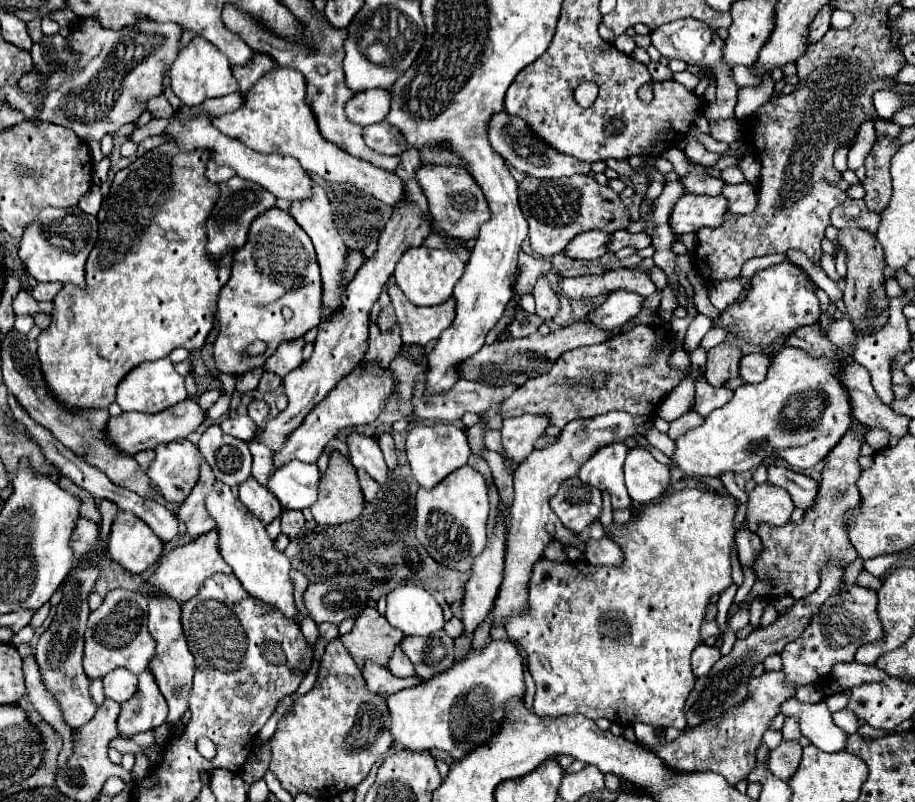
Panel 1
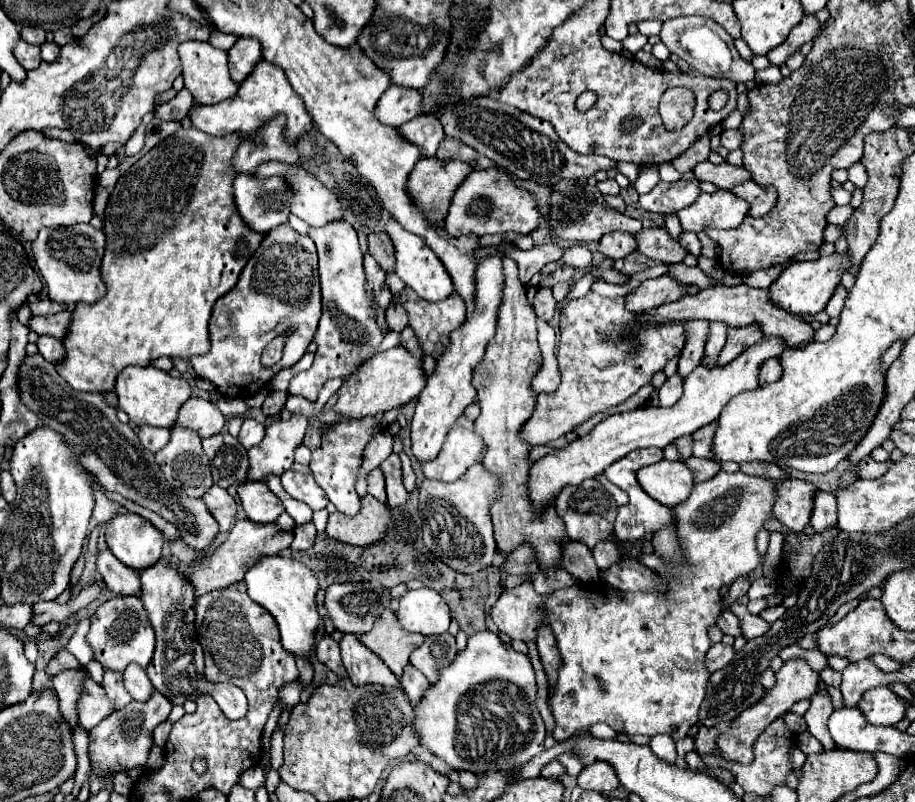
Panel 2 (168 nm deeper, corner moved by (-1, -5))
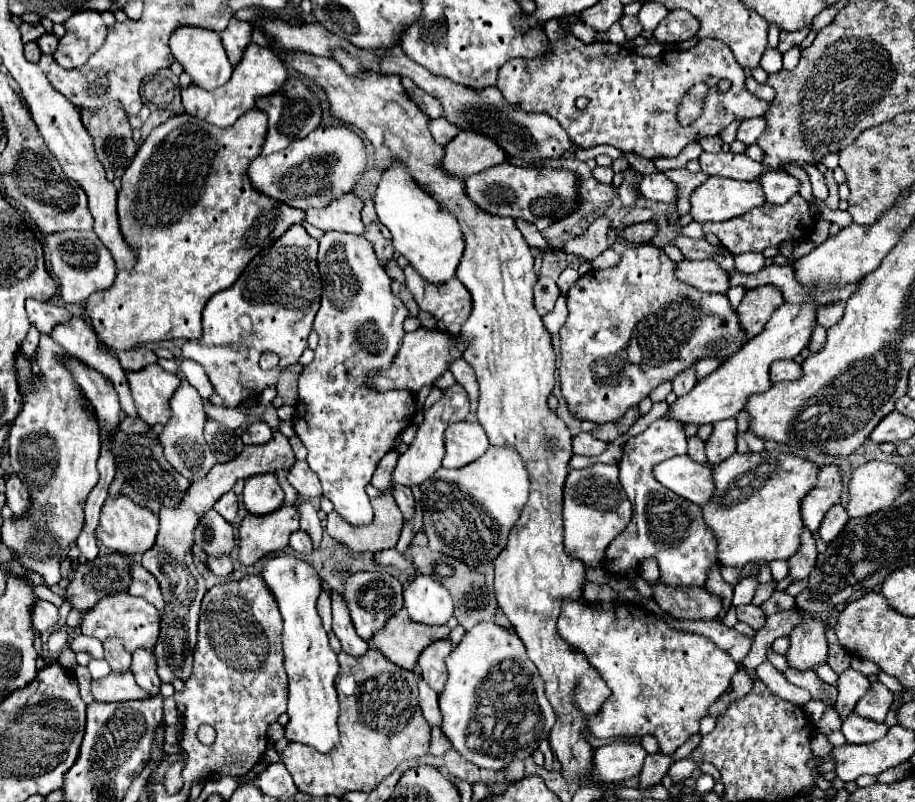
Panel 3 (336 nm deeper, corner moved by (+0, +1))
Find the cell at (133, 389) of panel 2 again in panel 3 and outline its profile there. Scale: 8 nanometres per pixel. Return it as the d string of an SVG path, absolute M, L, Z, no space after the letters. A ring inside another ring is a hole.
M148 364L140 370L126 372L138 416L154 426L170 420L170 398L180 386L176 374L166 372L160 364Z

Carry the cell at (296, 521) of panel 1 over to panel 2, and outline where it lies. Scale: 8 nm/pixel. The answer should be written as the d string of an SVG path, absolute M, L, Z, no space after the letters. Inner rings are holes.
M309 522L305 526L295 526L293 534L295 534L295 538L293 538L291 550L307 550L313 546L317 532L315 532L315 526Z

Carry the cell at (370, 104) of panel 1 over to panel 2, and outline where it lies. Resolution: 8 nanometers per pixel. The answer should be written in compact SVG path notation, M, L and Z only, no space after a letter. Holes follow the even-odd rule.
M391 84L377 104L377 118L389 126L401 126L419 116L421 106L423 104L419 90Z

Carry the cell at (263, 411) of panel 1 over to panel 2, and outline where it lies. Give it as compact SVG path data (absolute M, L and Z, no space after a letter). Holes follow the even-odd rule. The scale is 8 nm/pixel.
M269 392L269 396L265 398L265 402L263 402L263 412L267 414L267 416L275 416L275 414L279 414L281 410L283 410L283 406L285 406L285 400L287 400L287 396L289 396L289 392Z

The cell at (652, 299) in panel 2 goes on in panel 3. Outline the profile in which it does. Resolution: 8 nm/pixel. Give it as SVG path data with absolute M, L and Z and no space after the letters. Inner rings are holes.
M682 260L676 264L674 276L700 292L726 292L730 288L728 274L712 260Z

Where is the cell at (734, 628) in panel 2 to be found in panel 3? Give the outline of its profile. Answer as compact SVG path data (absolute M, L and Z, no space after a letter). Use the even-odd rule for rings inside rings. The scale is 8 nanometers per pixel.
M748 604L748 606L736 606L736 616L738 616L740 622L748 624L754 630L760 630L764 626L764 622L766 622L764 612L758 606L752 606L752 604Z

